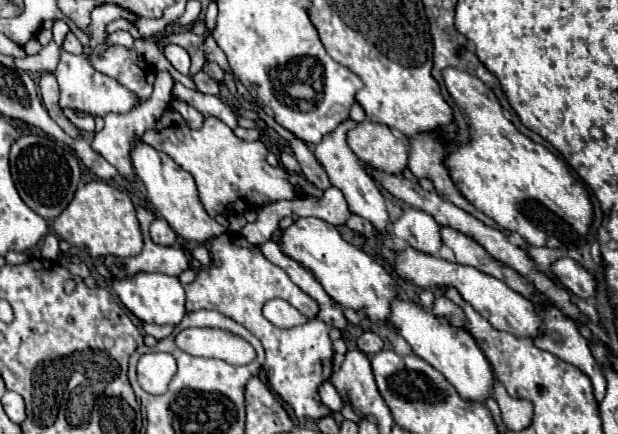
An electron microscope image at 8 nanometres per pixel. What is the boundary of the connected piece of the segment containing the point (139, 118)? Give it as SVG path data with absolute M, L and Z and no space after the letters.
M158 71L158 73L156 73L156 89L154 89L152 97L150 97L146 103L136 105L136 107L134 107L132 111L128 111L126 115L108 113L108 115L104 117L104 129L98 131L96 137L94 137L94 141L92 141L92 149L94 149L96 153L100 153L108 163L112 163L112 165L118 169L118 173L120 173L124 179L128 179L132 185L140 185L140 181L138 181L138 177L136 177L134 171L132 171L130 149L132 149L134 141L136 141L146 129L150 129L150 127L158 121L160 113L164 113L164 109L170 105L172 87L174 87L172 75L170 75L168 71Z

